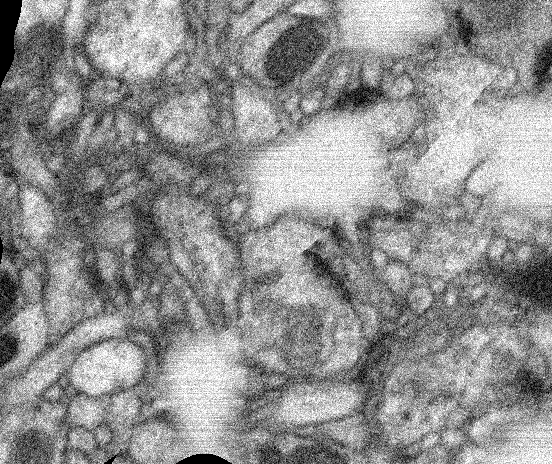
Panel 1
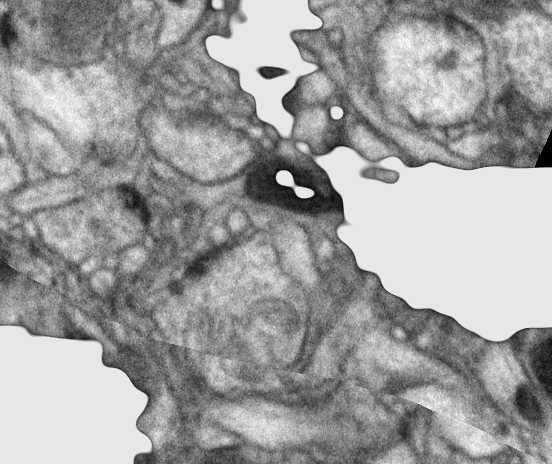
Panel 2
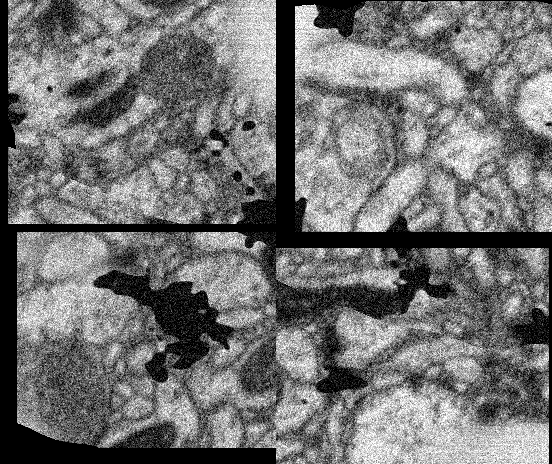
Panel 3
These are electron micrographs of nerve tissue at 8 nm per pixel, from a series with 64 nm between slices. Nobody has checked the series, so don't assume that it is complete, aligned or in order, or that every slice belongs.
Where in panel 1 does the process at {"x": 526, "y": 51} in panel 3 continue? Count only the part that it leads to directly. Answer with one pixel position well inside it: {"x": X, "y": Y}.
{"x": 81, "y": 412}

